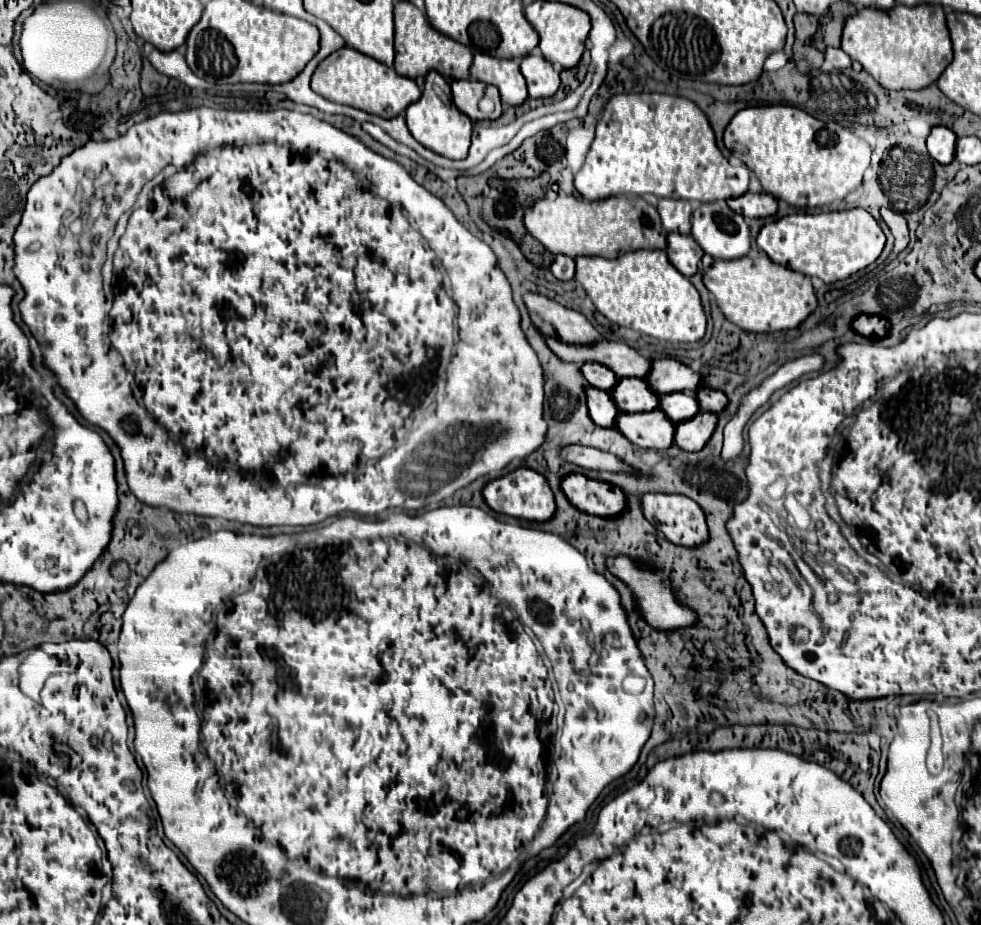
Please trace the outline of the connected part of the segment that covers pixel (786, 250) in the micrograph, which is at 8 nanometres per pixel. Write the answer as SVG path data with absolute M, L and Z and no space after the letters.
M853 208L827 214L793 214L773 220L761 228L757 244L775 264L807 276L817 276L831 284L873 264L885 246L885 234L867 210Z

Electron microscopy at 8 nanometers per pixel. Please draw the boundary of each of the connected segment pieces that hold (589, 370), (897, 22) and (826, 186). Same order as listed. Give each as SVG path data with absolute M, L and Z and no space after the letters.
M587 362L587 364L583 364L581 372L583 372L585 380L587 380L591 386L595 386L597 390L609 392L609 390L613 390L613 388L617 386L617 382L619 382L619 378L615 376L613 370L609 370L609 368L603 366L603 364L597 364L597 362Z
M921 4L921 6L901 6L883 12L875 8L861 8L855 16L851 16L845 22L843 30L843 44L841 48L851 56L851 60L857 60L883 88L887 90L921 90L933 84L941 72L951 64L953 60L953 48L949 30L945 24L945 12L937 4Z
M795 106L745 108L725 130L725 146L761 180L763 190L791 206L815 208L843 200L859 188L871 148L839 124L825 124Z

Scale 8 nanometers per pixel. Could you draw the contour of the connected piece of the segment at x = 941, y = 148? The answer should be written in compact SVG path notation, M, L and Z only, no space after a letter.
M935 126L927 138L927 150L939 164L951 164L955 158L955 142L957 136L949 128Z

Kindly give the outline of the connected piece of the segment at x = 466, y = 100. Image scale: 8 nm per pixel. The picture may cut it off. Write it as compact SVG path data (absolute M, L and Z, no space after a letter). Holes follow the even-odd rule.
M467 78L467 80L455 80L451 84L451 88L453 88L455 106L463 114L467 114L473 122L477 122L477 120L495 120L495 118L501 116L501 98L499 98L499 90L495 86L489 86L489 84ZM483 96L487 96L495 104L491 114L483 114L479 110L479 102L481 102Z

